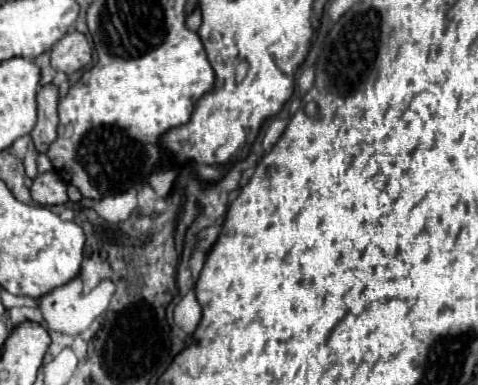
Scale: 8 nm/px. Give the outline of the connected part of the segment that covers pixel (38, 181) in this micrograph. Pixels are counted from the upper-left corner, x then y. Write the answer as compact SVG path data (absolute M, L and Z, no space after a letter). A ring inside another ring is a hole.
M56 171L38 175L30 187L30 193L32 193L32 199L40 205L66 205L68 203L66 183Z

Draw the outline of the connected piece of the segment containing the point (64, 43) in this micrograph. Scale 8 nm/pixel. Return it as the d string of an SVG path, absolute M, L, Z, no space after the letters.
M78 31L66 33L54 47L52 47L52 67L66 75L86 69L92 61L92 47L86 35Z

